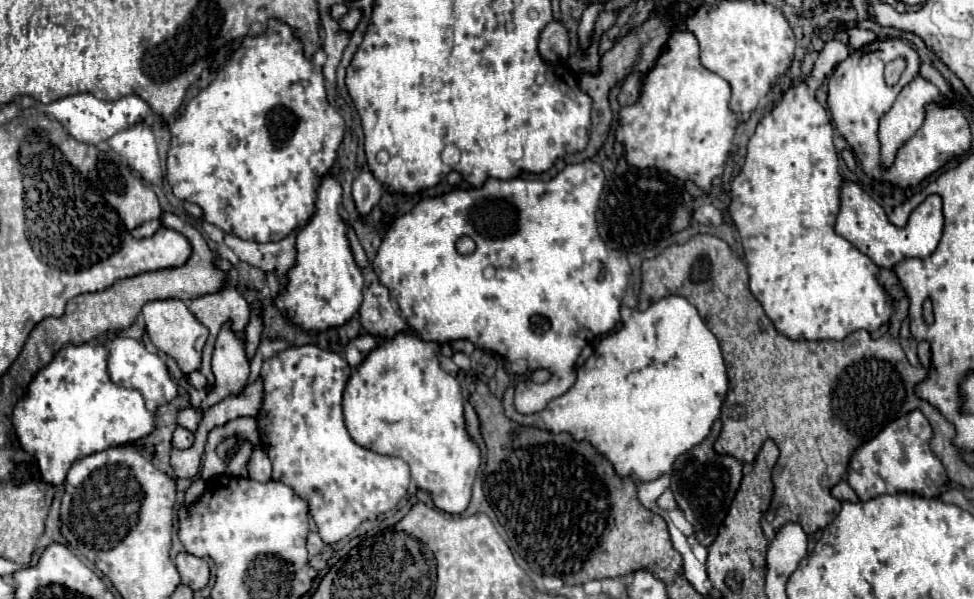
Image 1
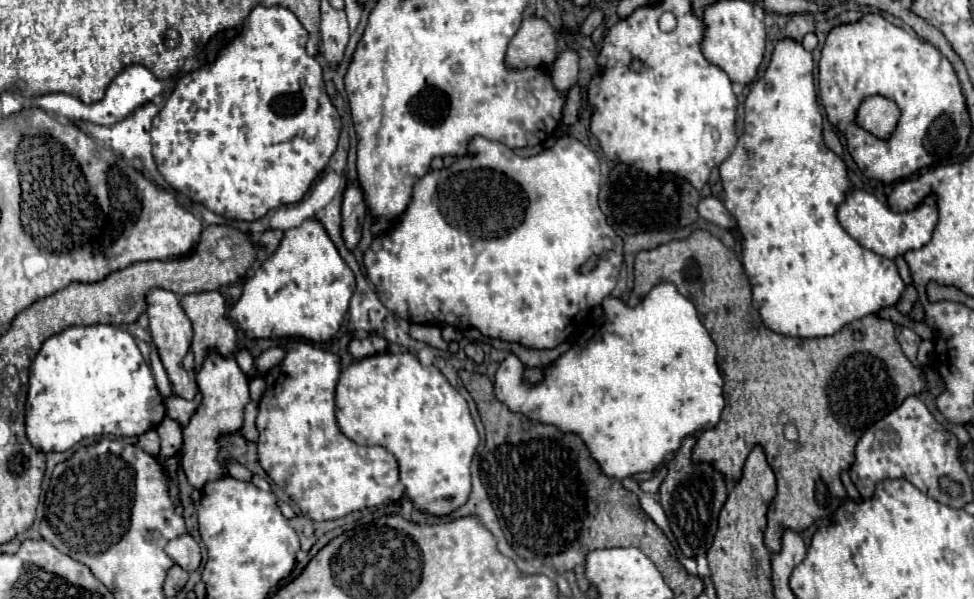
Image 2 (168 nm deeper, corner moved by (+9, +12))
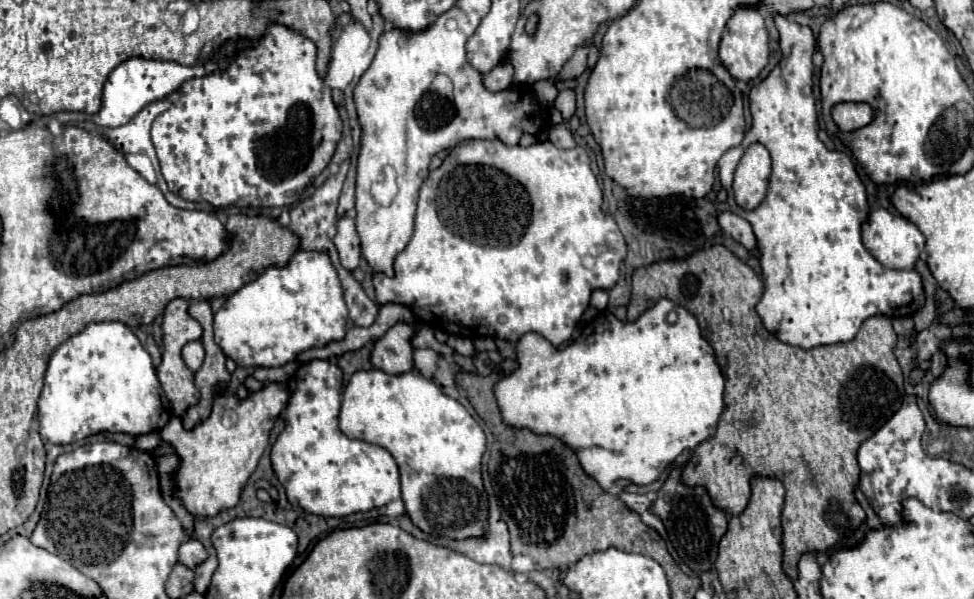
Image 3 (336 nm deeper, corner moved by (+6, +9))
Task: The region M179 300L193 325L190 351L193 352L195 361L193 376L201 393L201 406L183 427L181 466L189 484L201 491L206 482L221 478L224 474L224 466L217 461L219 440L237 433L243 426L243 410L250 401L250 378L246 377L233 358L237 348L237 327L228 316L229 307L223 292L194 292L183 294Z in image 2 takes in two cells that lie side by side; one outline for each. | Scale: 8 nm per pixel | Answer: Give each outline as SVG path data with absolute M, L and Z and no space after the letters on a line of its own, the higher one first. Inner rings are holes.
M222 291L194 292L183 294L179 297L180 304L184 313L191 320L193 325L193 337L190 345L190 351L193 352L195 361L195 371L202 366L207 354L216 350L222 356L230 356L235 353L237 348L237 327L229 318L227 307L227 298Z
M212 350L198 371L194 371L194 379L201 393L201 406L192 419L183 427L183 446L180 449L183 472L189 484L201 491L206 482L223 476L224 466L217 461L219 440L224 436L237 433L243 426L243 410L250 401L249 377L242 372L233 355L222 356Z

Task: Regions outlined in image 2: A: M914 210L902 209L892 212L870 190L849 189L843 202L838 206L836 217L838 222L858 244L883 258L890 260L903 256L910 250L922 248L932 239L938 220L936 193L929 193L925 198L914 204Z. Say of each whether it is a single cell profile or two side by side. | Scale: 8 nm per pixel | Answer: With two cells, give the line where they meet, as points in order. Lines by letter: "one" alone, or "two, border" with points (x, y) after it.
A: one

